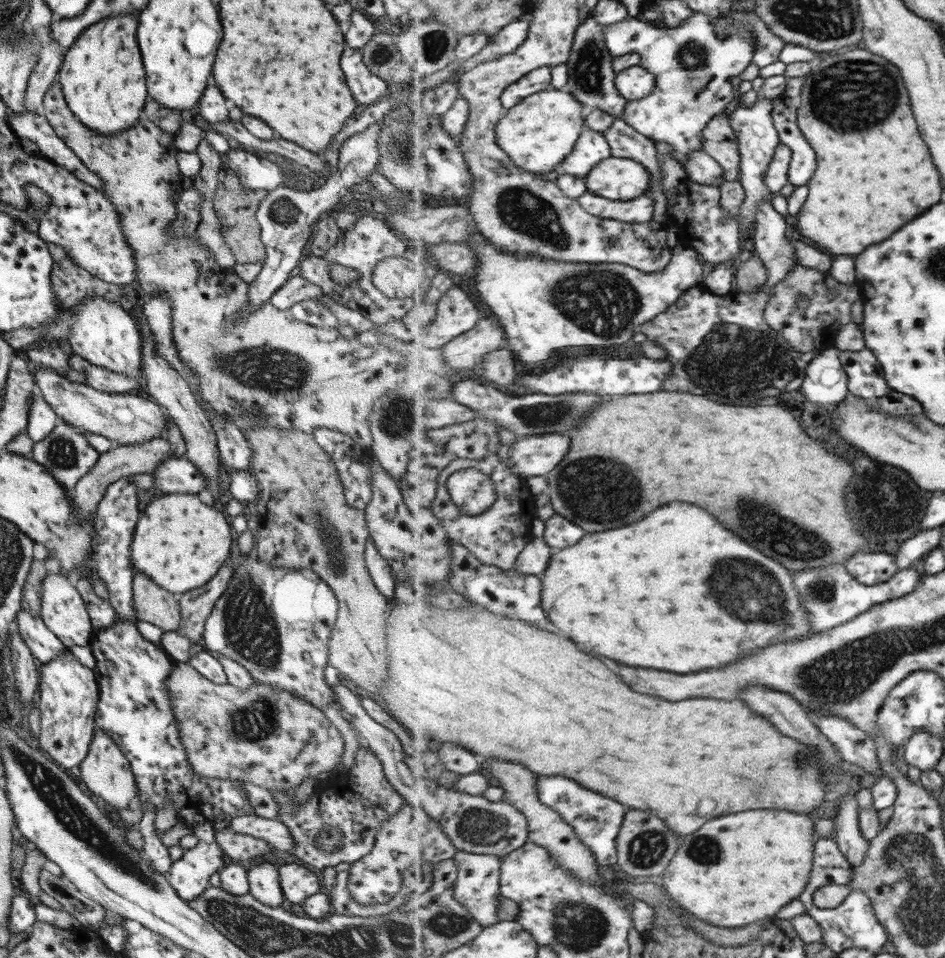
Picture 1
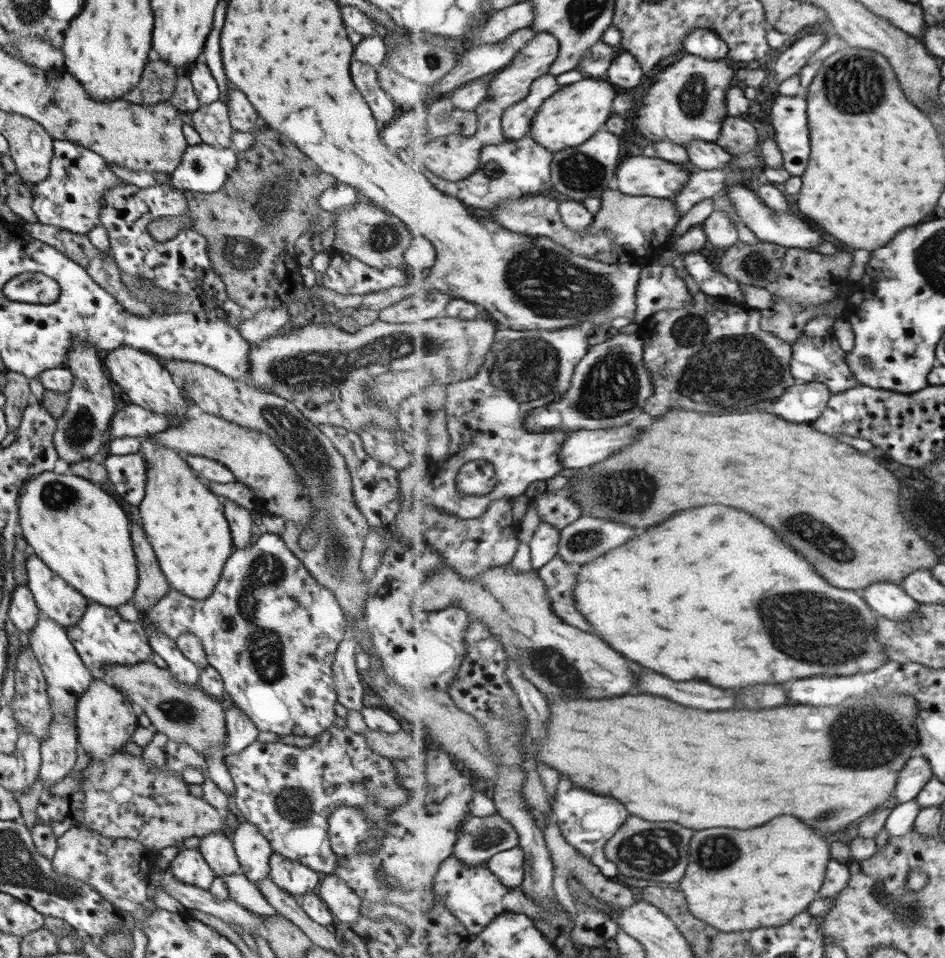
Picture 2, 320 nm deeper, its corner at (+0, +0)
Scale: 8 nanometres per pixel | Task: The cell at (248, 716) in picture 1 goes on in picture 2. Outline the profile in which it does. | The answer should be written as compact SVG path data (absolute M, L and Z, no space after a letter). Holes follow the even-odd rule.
M150 660L133 666L107 666L103 673L103 680L120 690L137 712L143 712L149 718L153 729L162 732L169 740L189 744L201 756L207 746L224 748L224 712L217 698L211 697L197 686L187 686L186 683L175 680L169 671L155 666Z

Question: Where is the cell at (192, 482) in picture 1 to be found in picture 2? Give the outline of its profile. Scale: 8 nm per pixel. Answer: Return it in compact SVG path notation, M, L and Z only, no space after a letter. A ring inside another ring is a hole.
M138 453L107 455L103 464L106 480L129 504L138 506L144 495L145 461Z

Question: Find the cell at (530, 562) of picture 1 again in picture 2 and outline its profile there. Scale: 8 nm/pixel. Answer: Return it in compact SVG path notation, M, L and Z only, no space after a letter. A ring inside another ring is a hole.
M582 516L562 531L558 556L579 567L617 546L623 546L637 534L639 530L627 524Z

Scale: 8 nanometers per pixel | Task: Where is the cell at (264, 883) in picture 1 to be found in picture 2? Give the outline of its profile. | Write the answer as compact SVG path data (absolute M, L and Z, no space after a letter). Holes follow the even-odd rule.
M250 822L239 823L232 833L232 847L243 876L256 886L256 882L268 876L268 860L272 850L269 841Z

